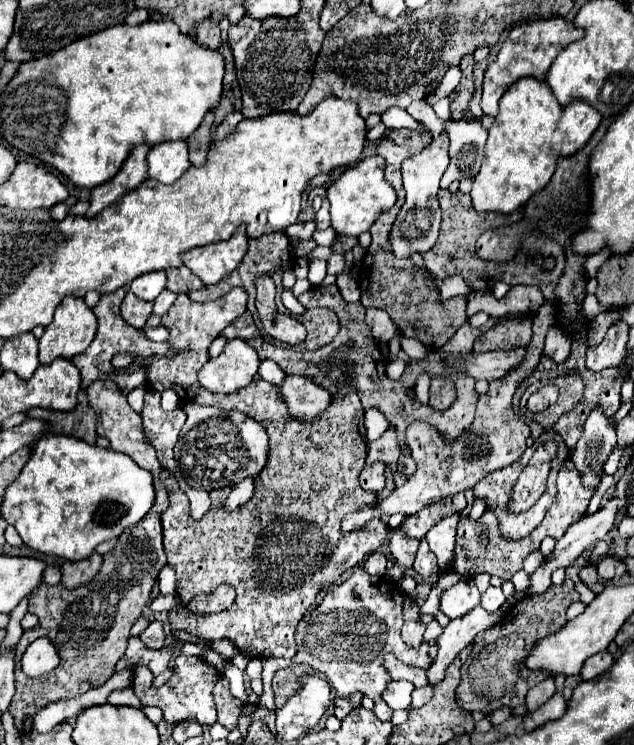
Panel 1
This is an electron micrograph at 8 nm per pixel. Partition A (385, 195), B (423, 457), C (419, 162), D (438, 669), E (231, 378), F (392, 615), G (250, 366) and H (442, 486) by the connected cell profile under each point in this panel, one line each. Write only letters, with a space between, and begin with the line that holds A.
A
B H
C
D
E G
F

